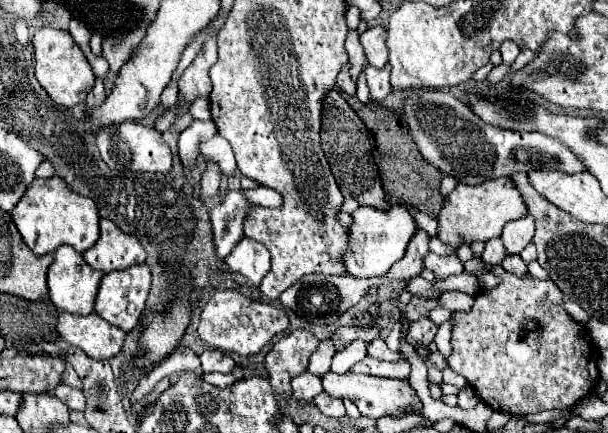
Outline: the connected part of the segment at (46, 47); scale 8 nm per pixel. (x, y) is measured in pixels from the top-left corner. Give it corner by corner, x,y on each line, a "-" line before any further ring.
42,28
34,34
32,46
34,46
34,72
42,88
48,92
48,96
56,104
66,108
84,102
88,92
94,88
94,72
80,46
72,40
72,36
66,30

